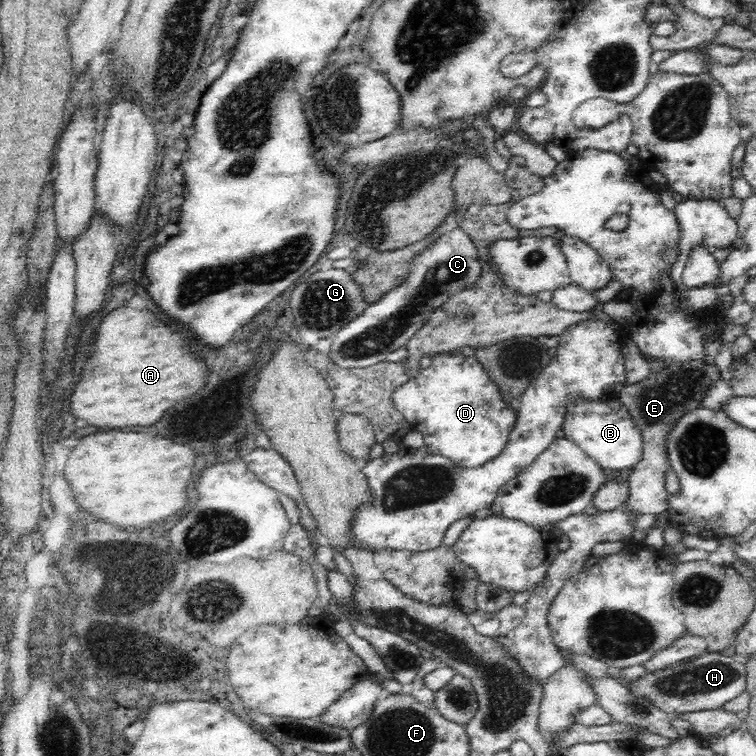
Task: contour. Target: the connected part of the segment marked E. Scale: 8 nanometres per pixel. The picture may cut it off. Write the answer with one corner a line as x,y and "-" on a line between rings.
704,357
681,361
668,359
657,371
632,386
624,386
615,395
640,429
644,440
642,460
632,469
628,480
630,496
624,506
630,511
654,515
668,510
671,496
666,488
666,472
671,467
667,446
669,434
682,416
703,407
702,400
706,398
708,388
718,380
721,380
720,368
715,360

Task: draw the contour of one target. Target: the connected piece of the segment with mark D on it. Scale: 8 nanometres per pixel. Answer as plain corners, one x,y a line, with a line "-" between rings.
458,350
441,352
433,355
432,362
430,362
426,368
421,368
420,372
418,372
414,378
408,380
404,386
400,386
400,388
392,394
392,404
396,407
396,409
398,409
398,411
400,411
400,413
402,413
402,415
404,415
404,418
408,420
411,429
418,430
423,434
426,441
425,446
428,448
428,451
432,454
440,454
452,459
460,468
476,468
487,463
489,460
500,456
508,443
510,432
512,432
512,428
514,428
516,424
518,411
516,410
516,407
512,407
515,403
510,404
508,403
508,400
504,399
504,395
503,392
500,391
500,387
491,380
491,376
488,375
488,371
484,369
484,365
480,363
477,356
475,354
464,355
462,351

